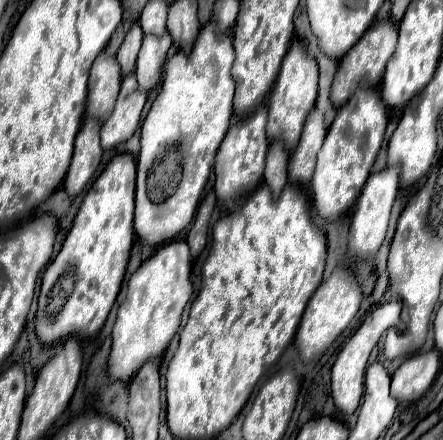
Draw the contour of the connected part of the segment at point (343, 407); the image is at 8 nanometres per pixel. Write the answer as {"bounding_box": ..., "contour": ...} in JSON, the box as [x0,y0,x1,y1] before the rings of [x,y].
{"bounding_box":[331,302,401,414],"contour":[[[387,302],[377,306],[367,318],[365,322],[359,326],[359,330],[351,336],[351,340],[343,346],[343,350],[339,352],[333,370],[331,370],[331,396],[335,400],[335,406],[343,412],[343,414],[353,414],[361,402],[363,396],[363,384],[365,384],[365,368],[367,368],[367,360],[371,350],[377,346],[381,334],[393,326],[399,324],[399,314],[401,314],[401,302]]]}

